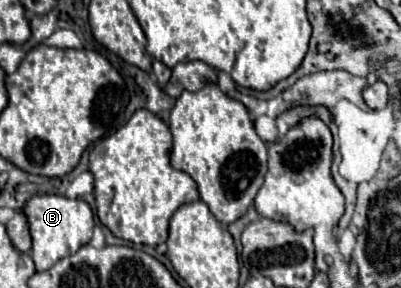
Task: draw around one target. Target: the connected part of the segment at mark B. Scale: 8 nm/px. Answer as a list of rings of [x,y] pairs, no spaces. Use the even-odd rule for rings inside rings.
[[[34,195],[22,207],[22,213],[28,219],[30,235],[32,235],[32,261],[38,271],[50,269],[64,255],[76,253],[82,245],[92,239],[94,231],[94,213],[90,213],[90,205],[82,199],[68,199],[62,195]]]

